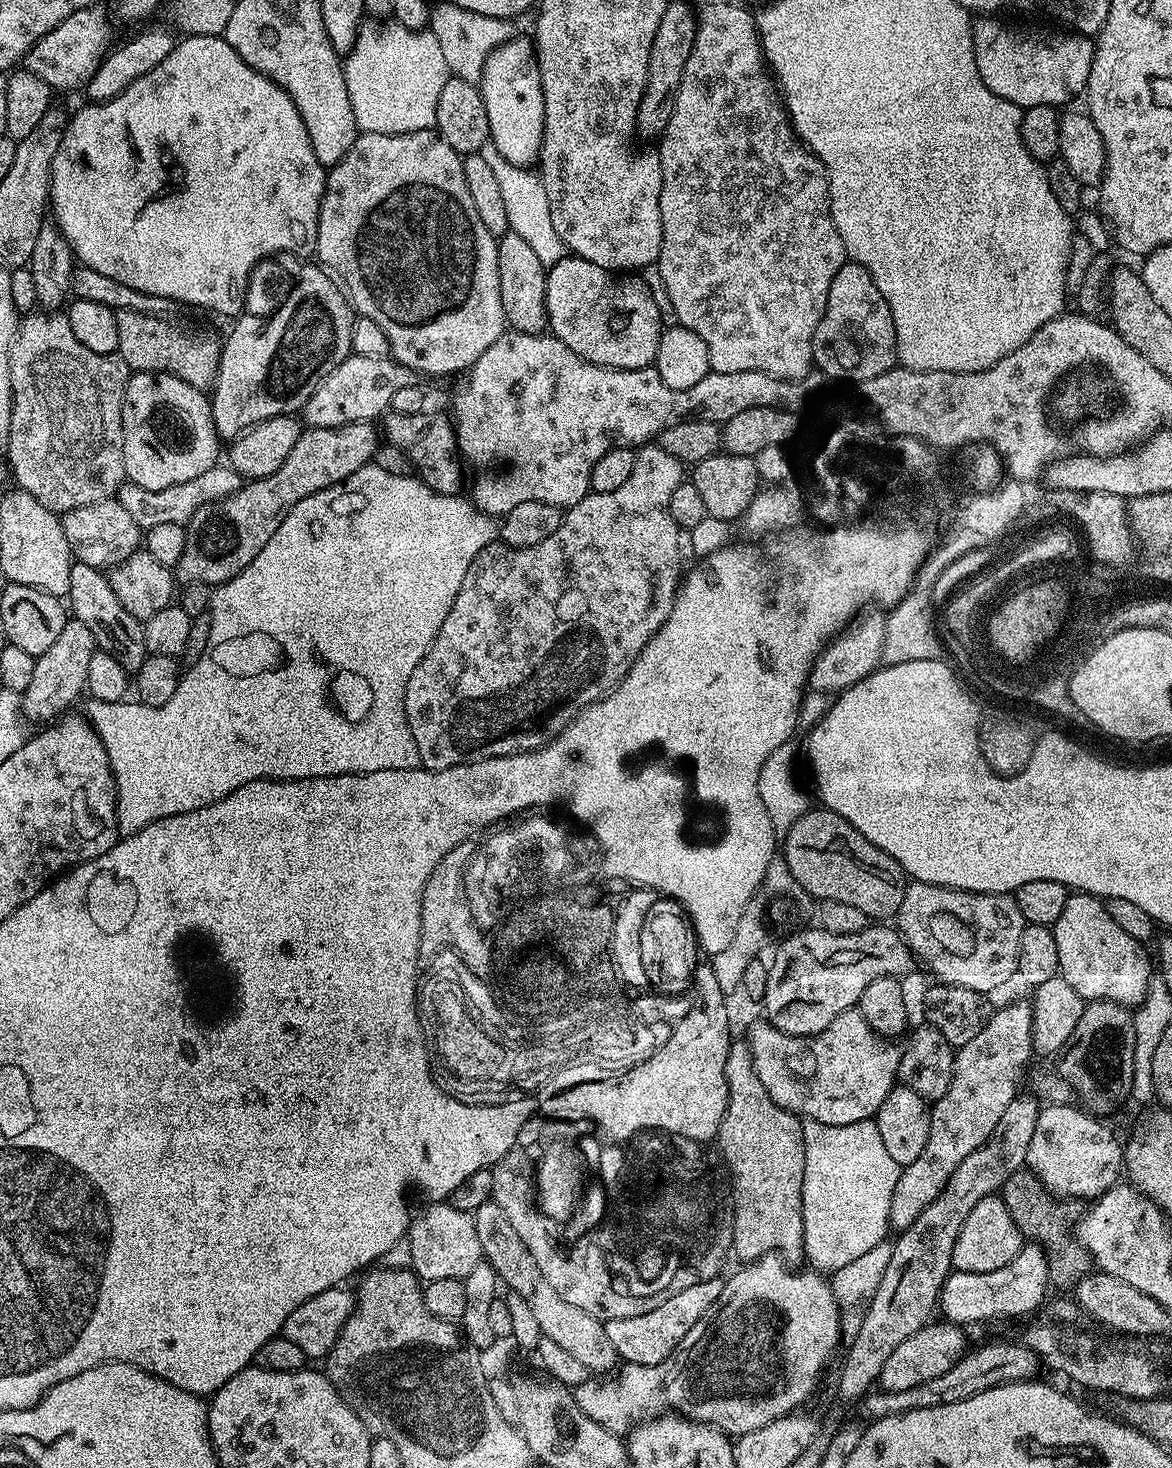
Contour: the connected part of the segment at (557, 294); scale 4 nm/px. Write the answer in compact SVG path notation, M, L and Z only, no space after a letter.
M571 254L551 265L544 278L548 328L551 335L566 342L566 346L570 346L574 354L595 364L611 368L649 367L656 359L662 325L658 306L650 290L644 285L643 279L636 277L635 280L632 276L635 275L609 272L607 268L594 266L594 262L586 262L581 256Z

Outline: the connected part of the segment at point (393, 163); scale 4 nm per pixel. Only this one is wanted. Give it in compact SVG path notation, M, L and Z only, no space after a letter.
M431 128L393 136L373 132L357 135L356 141L352 143L350 150L346 150L344 157L327 169L324 197L318 214L314 256L321 260L317 261L325 269L331 270L339 277L343 291L354 301L359 315L368 316L378 322L382 334L386 334L388 339L391 359L421 377L448 376L451 372L460 371L463 373L471 368L474 362L478 362L478 358L482 358L482 354L486 354L486 350L490 350L490 346L494 346L494 342L498 342L498 338L504 335L506 321L502 310L502 290L498 286L496 242L497 237L492 236L486 226L482 226L482 218L478 218L478 210L474 210L474 201L470 198L470 189L466 186L461 153L455 152L450 142L443 140L440 133Z

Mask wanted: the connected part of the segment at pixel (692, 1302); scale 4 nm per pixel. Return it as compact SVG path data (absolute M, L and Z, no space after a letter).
M697 1279L695 1283L685 1283L677 1287L670 1298L661 1300L658 1306L654 1306L654 1310L649 1310L646 1314L634 1314L634 1318L603 1321L606 1338L610 1338L610 1346L614 1346L617 1357L624 1364L654 1366L662 1362L676 1349L678 1342L682 1342L686 1334L690 1334L690 1326L694 1326L698 1318L705 1316L716 1305L718 1294L722 1294L724 1280Z

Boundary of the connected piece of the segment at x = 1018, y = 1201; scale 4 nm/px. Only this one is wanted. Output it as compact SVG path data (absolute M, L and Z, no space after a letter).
M1027 1170L1014 1173L1004 1183L1002 1199L1006 1210L1010 1210L1010 1218L1014 1218L1021 1237L1025 1241L1039 1244L1043 1252L1048 1254L1048 1283L1053 1289L1075 1289L1076 1284L1082 1282L1082 1278L1086 1278L1089 1272L1093 1271L1092 1255L1073 1235L1073 1226L1079 1225L1086 1211L1081 1201L1075 1198L1054 1198L1041 1180Z

